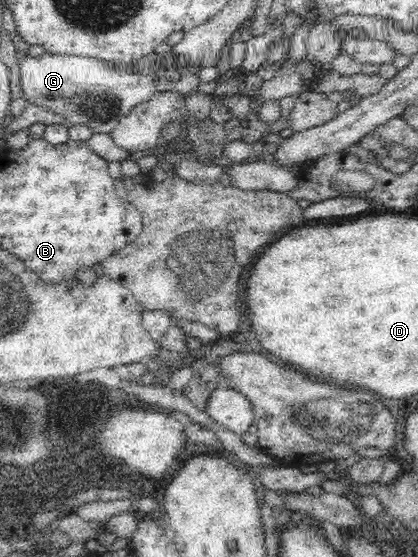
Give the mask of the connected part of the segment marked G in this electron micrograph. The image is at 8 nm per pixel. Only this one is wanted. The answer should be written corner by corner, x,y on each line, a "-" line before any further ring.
16,53
16,58
20,67
20,86
28,103
60,114
72,125
85,124
94,133
109,134
122,116
157,93
158,79
128,72
130,66
117,68
112,62
64,54
44,53
40,58
32,58
28,53
24,56

